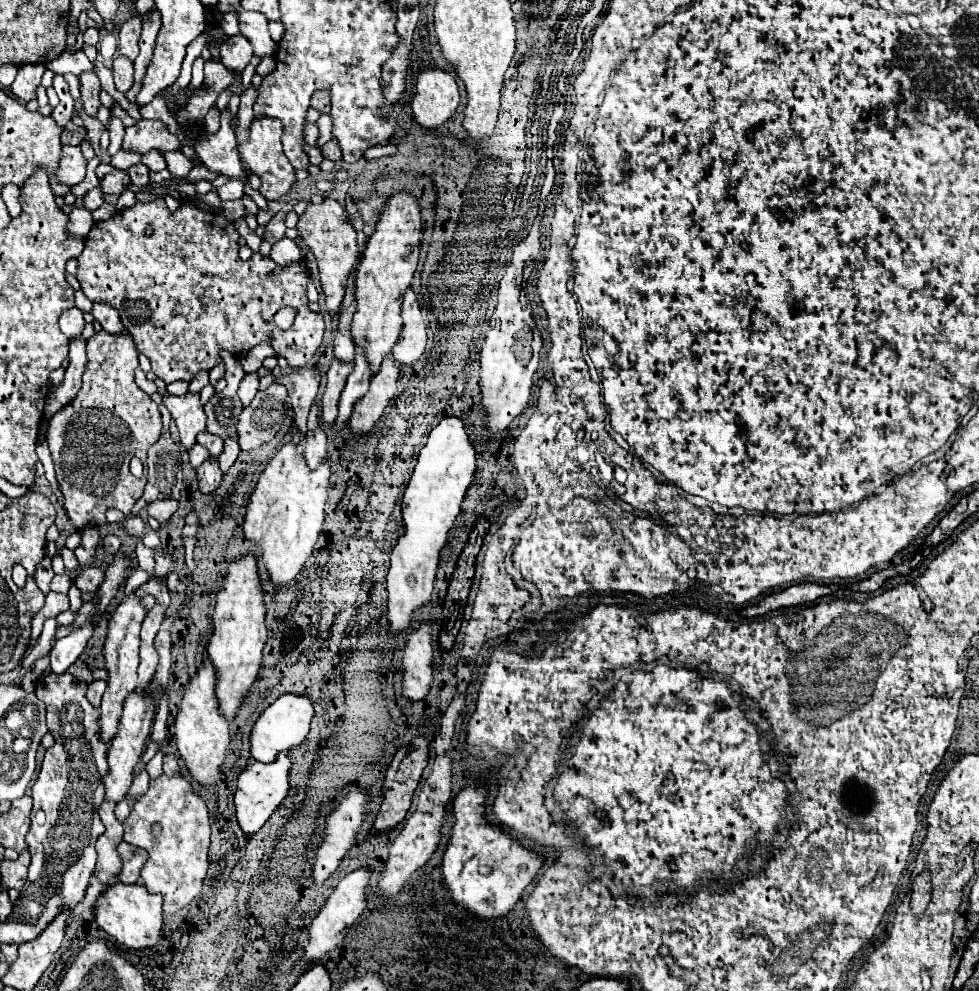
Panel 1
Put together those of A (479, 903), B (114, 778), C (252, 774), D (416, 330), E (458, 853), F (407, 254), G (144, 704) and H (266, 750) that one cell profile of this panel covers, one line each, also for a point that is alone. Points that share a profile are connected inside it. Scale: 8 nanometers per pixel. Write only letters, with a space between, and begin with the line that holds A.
A E
B G
C
D
F
H

